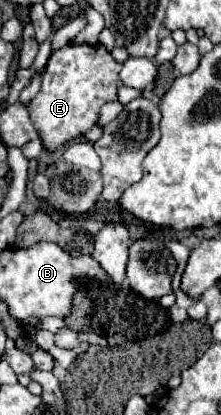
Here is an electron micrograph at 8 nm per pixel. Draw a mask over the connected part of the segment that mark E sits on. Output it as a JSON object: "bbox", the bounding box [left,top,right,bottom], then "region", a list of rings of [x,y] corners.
{"bbox":[29,44,121,150],"region":[[[67,44],[55,54],[51,54],[47,62],[47,74],[41,82],[41,90],[29,104],[31,122],[47,150],[57,150],[57,146],[61,146],[63,142],[83,136],[97,124],[99,108],[105,102],[117,100],[117,88],[121,86],[119,70],[121,64],[115,62],[101,44]]]}

